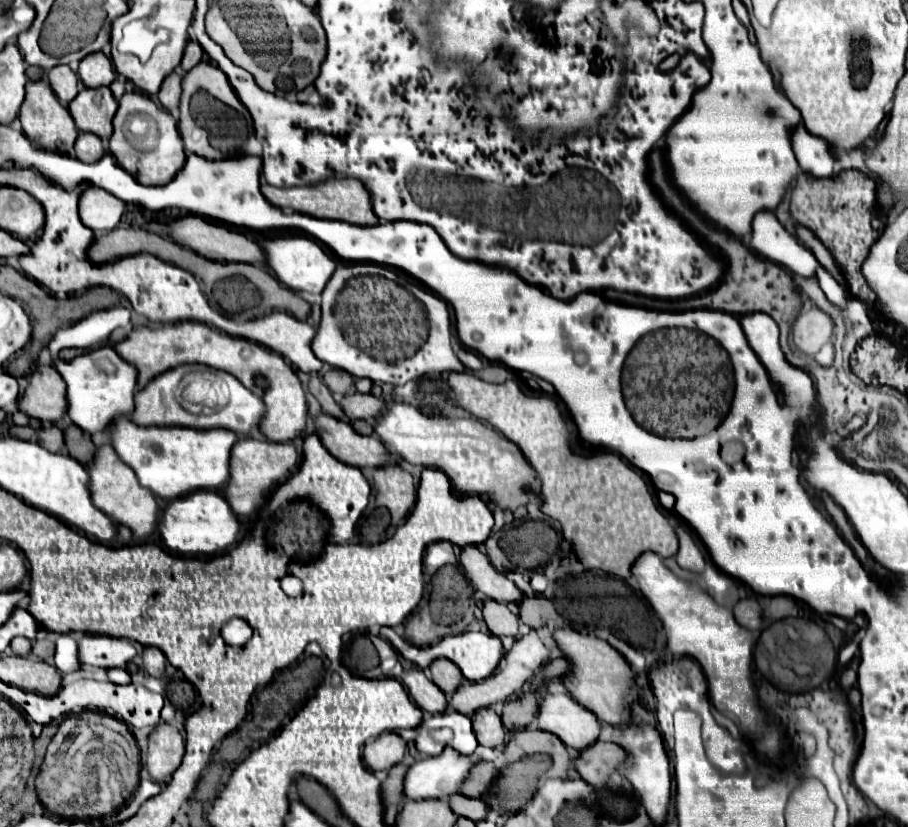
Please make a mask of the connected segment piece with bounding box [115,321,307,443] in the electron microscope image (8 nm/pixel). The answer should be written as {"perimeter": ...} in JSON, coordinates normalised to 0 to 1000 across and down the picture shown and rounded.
{"perimeter":[[[202,388],[202,391],[191,391],[191,393],[177,393],[173,398],[166,395],[149,395],[140,410],[127,417],[127,424],[142,439],[146,439],[153,449],[153,470],[157,470],[171,453],[182,451],[184,446],[193,446],[204,439],[224,439],[243,449],[254,451],[272,470],[281,470],[279,456],[287,453],[296,461],[296,470],[290,475],[290,485],[294,492],[294,499],[287,509],[287,521],[294,531],[298,533],[312,533],[318,536],[325,528],[329,528],[336,516],[338,516],[338,485],[336,475],[331,468],[329,456],[325,453],[323,444],[316,441],[316,437],[307,429],[301,427],[298,422],[276,415],[272,410],[254,407],[250,403],[243,403],[230,393],[215,391],[215,388]]]}

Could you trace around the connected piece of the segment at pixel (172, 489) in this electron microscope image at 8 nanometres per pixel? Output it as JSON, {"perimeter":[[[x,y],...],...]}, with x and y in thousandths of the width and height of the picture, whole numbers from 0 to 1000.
{"perimeter":[[[142,504],[129,507],[122,516],[122,538],[129,550],[149,570],[153,584],[177,603],[197,603],[213,594],[239,594],[252,582],[254,541],[261,536],[250,519],[208,519],[208,516],[153,516]]]}

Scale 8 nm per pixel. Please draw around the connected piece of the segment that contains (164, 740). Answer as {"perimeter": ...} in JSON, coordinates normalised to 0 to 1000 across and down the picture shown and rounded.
{"perimeter":[[[169,884],[164,889],[164,913],[160,923],[166,942],[175,949],[184,949],[193,930],[199,925],[202,911],[204,894],[197,884]]]}

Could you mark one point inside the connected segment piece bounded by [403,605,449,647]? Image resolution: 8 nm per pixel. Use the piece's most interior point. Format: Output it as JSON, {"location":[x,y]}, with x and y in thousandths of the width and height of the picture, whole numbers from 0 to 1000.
{"location":[463,762]}

